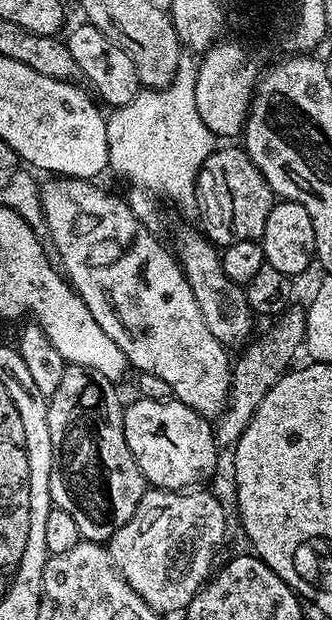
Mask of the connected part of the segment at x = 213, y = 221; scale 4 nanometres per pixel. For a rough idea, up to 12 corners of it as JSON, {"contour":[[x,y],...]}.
{"contour":[[216,148],[195,184],[220,248],[262,239],[277,198],[246,149]]}

